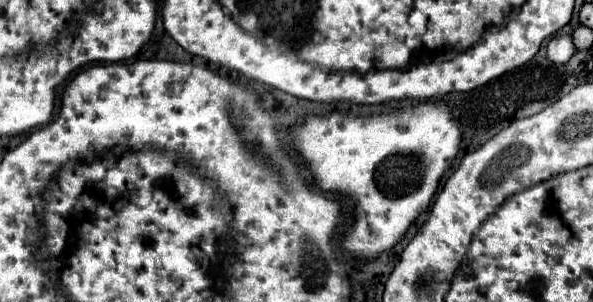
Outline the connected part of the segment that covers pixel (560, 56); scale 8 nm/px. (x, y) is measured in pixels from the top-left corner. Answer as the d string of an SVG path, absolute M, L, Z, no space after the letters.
M554 36L550 42L548 42L548 48L546 48L546 56L550 62L554 64L564 64L572 58L572 54L576 52L576 46L572 42L572 36Z

